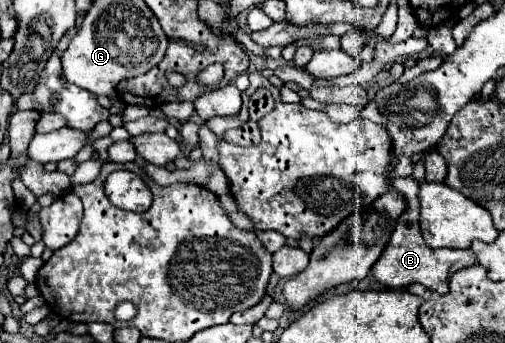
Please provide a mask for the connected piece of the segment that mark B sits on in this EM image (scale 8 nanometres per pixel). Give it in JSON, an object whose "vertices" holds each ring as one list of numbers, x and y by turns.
{"vertices":[[408,176,408,178,394,178,392,186,406,196,408,208,398,218,398,224,392,232,392,238,390,238,386,250,382,252,378,262,372,266,372,276,388,288,406,288,406,286,418,282,418,284,424,284,438,294,446,294,452,274,462,270,462,268,474,266,476,264,476,254,470,248,466,248,466,250,450,250,450,248,434,250,434,248,426,246,426,242,422,238,422,232,420,232,420,224,418,224,418,216,420,216,418,186,420,184,412,176]]}

